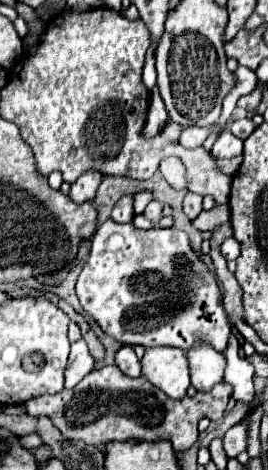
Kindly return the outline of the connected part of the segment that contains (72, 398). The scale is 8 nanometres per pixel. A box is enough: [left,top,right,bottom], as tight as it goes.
[25,365,233,453]

